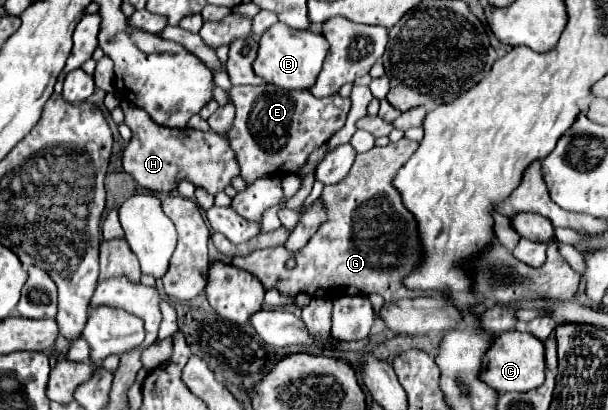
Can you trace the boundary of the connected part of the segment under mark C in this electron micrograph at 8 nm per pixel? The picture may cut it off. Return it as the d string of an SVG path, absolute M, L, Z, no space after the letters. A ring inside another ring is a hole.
M509 330L497 336L495 344L485 354L485 368L481 370L481 380L489 382L497 392L527 392L539 388L545 382L545 346L543 342L529 334Z

